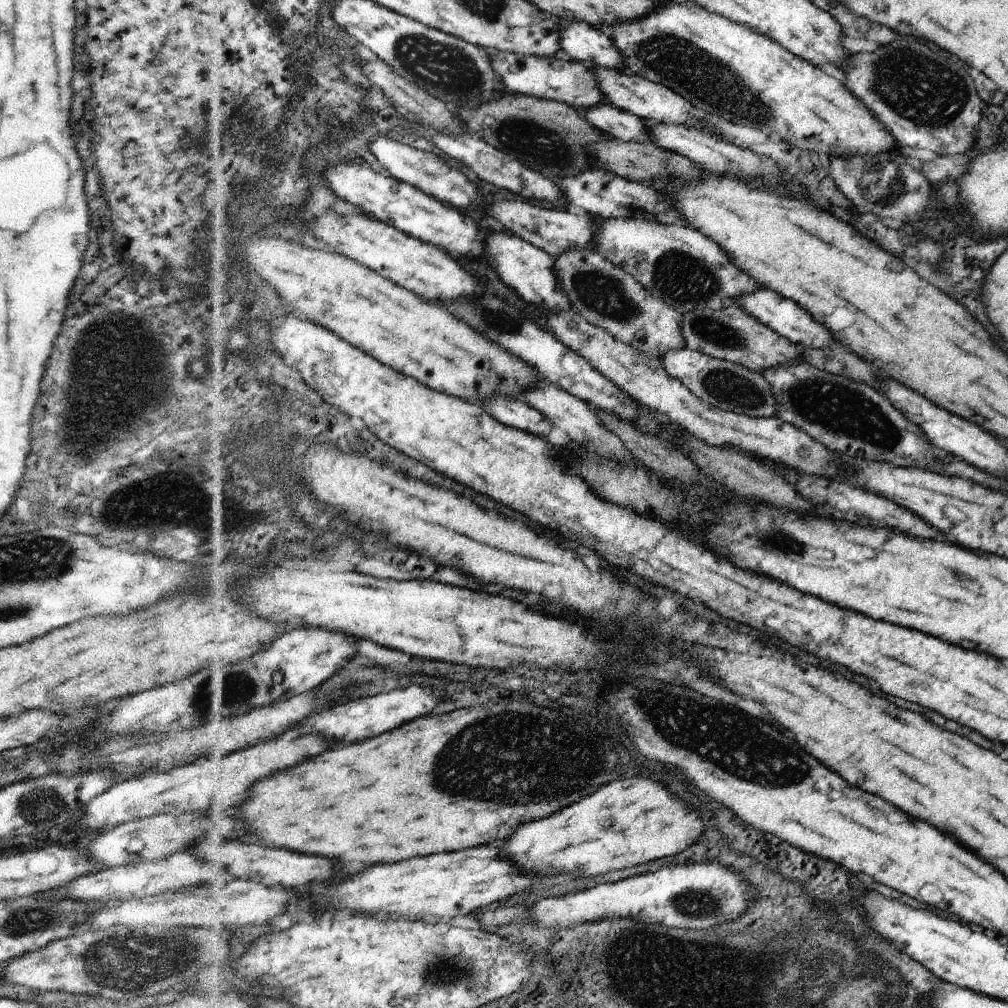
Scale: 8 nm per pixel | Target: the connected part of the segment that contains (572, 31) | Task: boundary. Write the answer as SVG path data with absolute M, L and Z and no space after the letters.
M560 21L562 42L561 55L572 61L585 63L593 68L604 67L608 70L628 72L625 57L616 48L615 42L586 22Z

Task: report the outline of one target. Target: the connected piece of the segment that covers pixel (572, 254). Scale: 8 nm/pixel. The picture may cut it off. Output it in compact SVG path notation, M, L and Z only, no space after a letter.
M589 246L569 250L556 258L555 268L571 308L590 324L607 330L622 344L632 345L632 348L656 358L686 347L683 316L637 283L626 269L612 264L603 253Z

